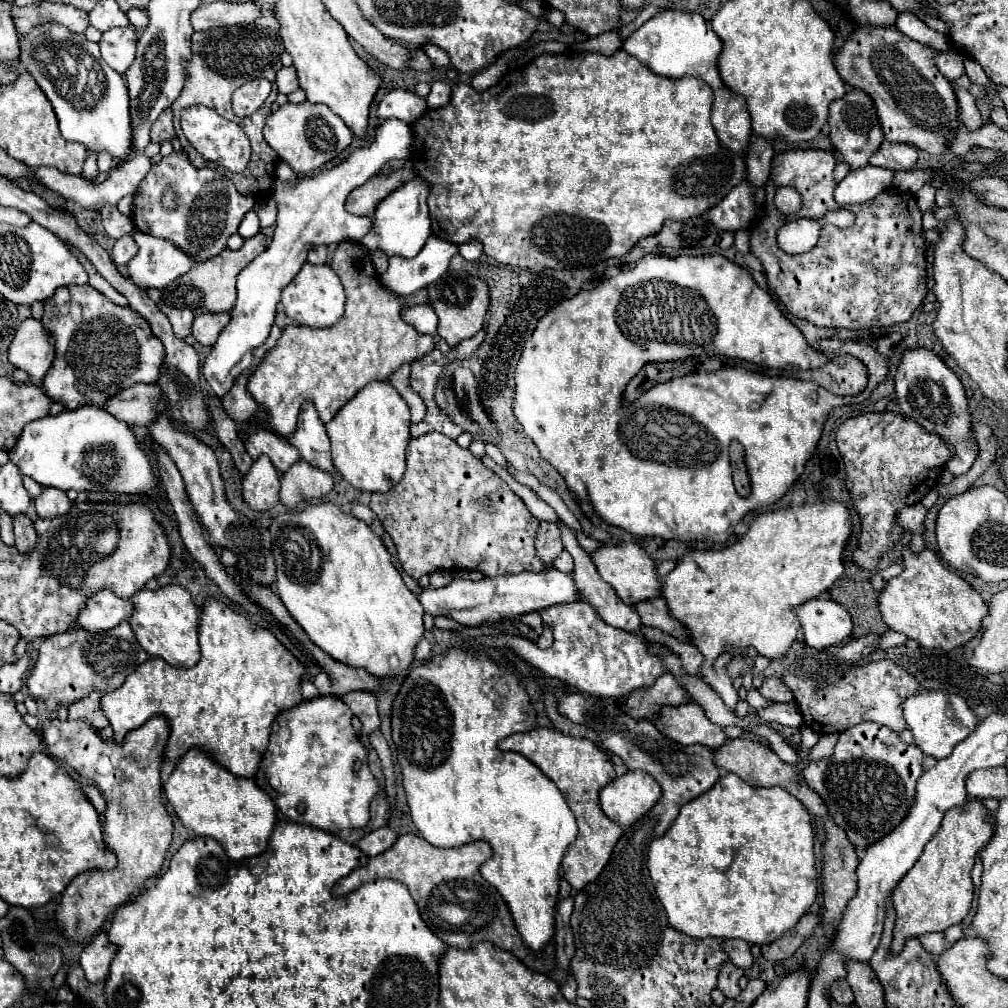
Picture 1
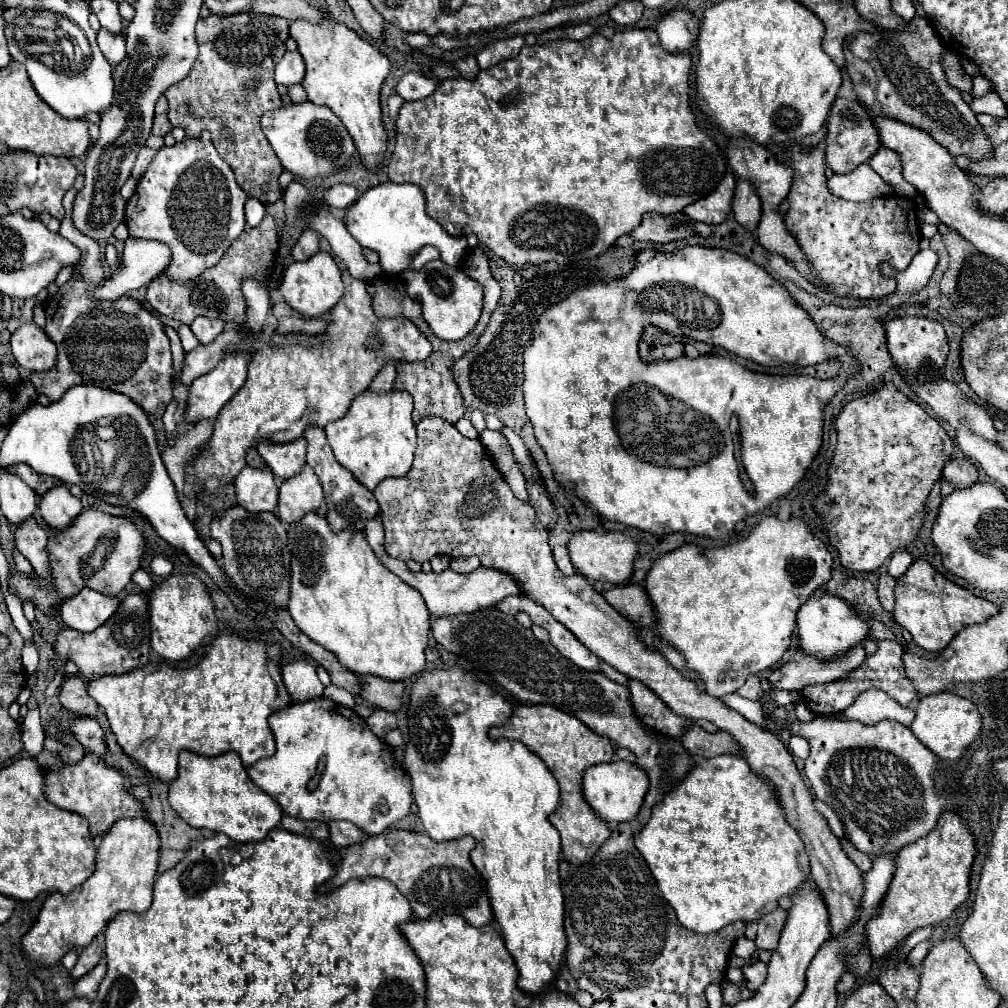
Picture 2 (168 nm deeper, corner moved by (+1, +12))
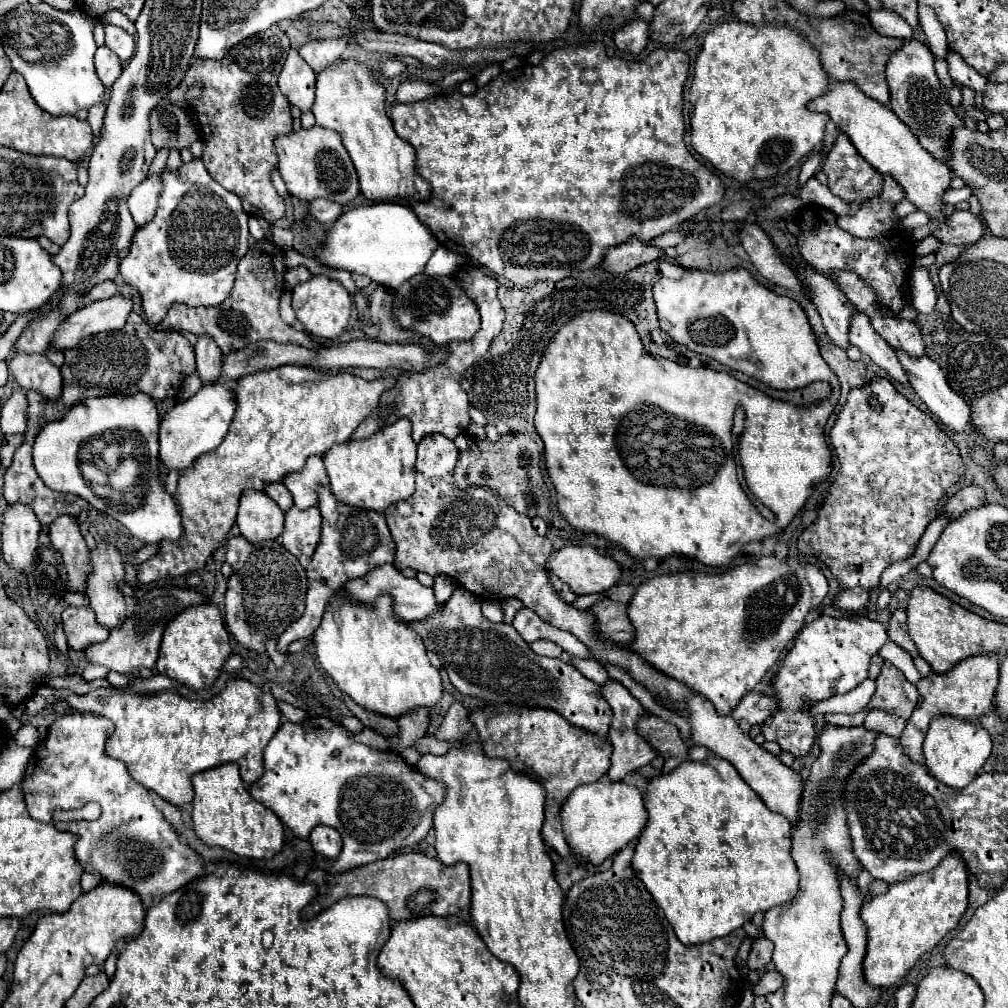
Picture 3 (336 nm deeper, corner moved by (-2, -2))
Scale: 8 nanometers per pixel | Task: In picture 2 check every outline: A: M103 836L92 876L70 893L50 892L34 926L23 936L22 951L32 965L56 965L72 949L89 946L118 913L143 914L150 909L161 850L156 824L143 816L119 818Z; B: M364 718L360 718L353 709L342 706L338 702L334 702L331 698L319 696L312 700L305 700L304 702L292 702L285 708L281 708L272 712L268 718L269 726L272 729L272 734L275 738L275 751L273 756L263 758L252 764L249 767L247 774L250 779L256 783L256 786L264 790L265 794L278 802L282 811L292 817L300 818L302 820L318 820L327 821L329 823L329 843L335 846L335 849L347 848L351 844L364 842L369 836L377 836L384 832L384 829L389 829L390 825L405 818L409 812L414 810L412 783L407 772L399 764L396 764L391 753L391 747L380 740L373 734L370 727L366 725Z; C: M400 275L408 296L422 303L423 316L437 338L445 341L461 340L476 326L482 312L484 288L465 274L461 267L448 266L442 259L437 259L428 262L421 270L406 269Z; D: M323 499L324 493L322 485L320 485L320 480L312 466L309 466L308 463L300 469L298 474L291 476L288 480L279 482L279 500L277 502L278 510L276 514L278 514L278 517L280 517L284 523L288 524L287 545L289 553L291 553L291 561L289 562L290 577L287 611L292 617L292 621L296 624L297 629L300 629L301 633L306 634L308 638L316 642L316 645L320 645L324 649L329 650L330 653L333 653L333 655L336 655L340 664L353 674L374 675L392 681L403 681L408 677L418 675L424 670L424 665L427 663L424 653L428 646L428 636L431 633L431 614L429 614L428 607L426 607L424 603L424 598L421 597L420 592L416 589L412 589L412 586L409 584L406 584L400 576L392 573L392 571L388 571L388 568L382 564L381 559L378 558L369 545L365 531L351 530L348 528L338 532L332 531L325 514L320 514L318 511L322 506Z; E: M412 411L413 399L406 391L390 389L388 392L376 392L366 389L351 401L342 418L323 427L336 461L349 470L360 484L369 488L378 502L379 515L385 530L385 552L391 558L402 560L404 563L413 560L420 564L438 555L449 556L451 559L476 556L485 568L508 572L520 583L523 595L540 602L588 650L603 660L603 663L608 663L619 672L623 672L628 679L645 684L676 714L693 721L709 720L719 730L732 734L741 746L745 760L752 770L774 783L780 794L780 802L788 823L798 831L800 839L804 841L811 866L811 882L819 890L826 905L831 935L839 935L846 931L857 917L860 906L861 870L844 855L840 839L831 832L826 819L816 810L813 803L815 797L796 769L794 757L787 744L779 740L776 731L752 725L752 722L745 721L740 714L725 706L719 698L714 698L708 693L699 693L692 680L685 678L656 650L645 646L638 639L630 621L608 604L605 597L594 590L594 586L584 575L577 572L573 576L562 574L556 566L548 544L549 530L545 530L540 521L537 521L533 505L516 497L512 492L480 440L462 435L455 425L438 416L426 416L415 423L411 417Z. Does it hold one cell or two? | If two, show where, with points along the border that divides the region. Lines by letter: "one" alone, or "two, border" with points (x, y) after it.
A: one
B: two, border (328, 822), (330, 820), (349, 820), (368, 834)
C: one
D: two, border (317, 511), (310, 510), (299, 520), (288, 524)
E: two, border (415, 423), (416, 442), (410, 467), (403, 475), (385, 477), (371, 490)

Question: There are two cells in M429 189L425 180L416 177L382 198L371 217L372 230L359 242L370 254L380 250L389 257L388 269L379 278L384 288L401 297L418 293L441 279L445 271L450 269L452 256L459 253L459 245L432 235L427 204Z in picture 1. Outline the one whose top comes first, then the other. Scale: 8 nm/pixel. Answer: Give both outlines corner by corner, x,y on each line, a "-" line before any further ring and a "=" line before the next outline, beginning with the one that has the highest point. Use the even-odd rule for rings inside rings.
416,177
414,180
409,180
398,186
386,198
382,198
371,217
372,230
360,240
360,246
367,249
370,254
380,250
389,258
402,256
402,258
411,259
421,252
427,239
432,236
427,204
429,189
430,186
425,180
=
435,236
427,239
421,252
411,259
402,256
392,256
388,259
388,269
379,275
384,288
406,297
418,293
421,289
441,279
447,269
452,256
459,253
459,245

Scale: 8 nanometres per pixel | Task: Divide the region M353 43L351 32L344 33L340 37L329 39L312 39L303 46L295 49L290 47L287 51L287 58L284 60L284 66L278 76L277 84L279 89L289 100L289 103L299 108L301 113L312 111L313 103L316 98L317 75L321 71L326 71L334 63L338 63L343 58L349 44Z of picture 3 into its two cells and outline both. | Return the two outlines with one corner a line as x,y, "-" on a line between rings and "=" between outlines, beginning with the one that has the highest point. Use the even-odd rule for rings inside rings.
351,32
329,39
312,39
298,48
299,55
316,74
326,71
343,58
349,44
353,43
=
290,47
277,84
289,103
299,108
301,113
312,111
316,98
316,81
316,72
299,55
298,49

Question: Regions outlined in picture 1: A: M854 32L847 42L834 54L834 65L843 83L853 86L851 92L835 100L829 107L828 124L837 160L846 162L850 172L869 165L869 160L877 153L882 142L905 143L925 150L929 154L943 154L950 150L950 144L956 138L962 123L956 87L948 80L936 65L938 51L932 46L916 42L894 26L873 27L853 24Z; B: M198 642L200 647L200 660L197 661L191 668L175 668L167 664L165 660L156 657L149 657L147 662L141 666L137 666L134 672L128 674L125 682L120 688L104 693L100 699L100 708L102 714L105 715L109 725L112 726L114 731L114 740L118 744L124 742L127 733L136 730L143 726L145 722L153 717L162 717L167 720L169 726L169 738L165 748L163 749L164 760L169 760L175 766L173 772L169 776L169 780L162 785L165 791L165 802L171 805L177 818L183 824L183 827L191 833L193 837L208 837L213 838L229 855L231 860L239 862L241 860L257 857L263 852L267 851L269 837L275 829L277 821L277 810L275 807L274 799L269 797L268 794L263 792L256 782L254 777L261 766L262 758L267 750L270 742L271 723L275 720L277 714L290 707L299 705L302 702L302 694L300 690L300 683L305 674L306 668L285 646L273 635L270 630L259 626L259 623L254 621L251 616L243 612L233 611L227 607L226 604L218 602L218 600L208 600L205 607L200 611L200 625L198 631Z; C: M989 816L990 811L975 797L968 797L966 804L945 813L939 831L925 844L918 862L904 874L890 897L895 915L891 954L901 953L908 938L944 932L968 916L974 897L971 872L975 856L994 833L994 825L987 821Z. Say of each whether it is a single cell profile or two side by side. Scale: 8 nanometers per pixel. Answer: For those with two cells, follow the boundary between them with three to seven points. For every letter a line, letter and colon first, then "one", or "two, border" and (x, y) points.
A: two, border (854, 89), (864, 91), (872, 99), (876, 118), (884, 139)
B: two, border (175, 765), (189, 749), (196, 746), (232, 773), (253, 779)
C: one

